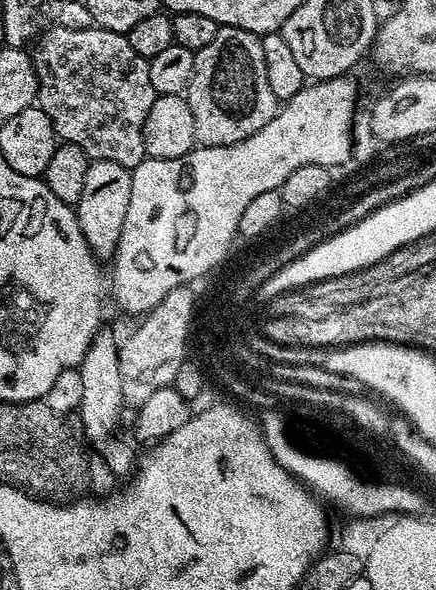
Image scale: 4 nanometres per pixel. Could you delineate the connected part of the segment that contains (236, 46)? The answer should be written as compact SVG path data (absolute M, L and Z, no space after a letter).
M219 26L216 37L194 52L194 68L184 98L192 109L192 121L196 121L196 140L203 147L232 145L264 129L279 110L280 100L268 86L261 38L253 31Z

